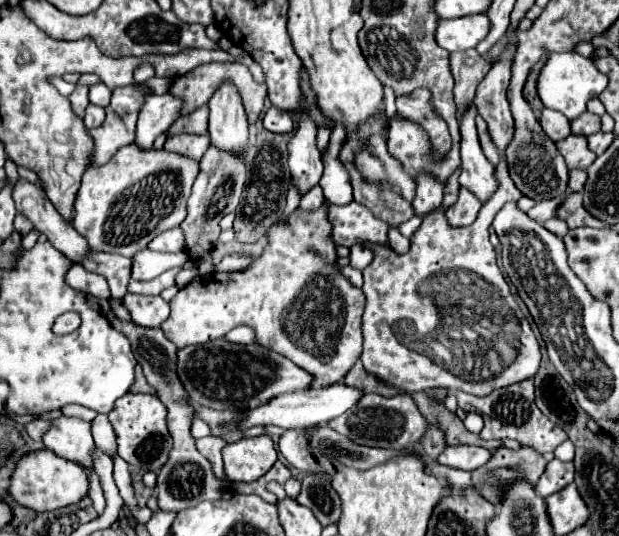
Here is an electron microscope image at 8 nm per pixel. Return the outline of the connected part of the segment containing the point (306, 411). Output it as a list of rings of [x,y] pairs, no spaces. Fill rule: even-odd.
[[[333,383],[327,387],[319,389],[309,389],[309,391],[297,391],[297,393],[287,393],[271,399],[267,405],[257,407],[253,411],[245,411],[245,419],[239,423],[239,429],[253,427],[253,425],[277,425],[277,427],[309,427],[317,423],[329,423],[331,419],[343,415],[349,411],[365,393],[357,387],[349,387],[345,383]]]

